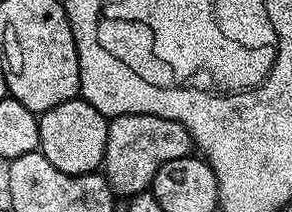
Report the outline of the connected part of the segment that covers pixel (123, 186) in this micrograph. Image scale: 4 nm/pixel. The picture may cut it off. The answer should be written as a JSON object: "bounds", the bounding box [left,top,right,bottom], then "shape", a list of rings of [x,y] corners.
{"bounds":[103,115,193,196],"shape":[[[114,115],[107,129],[103,174],[118,196],[140,195],[152,188],[155,173],[159,173],[167,161],[187,157],[193,150],[193,138],[179,121],[154,115]]]}

